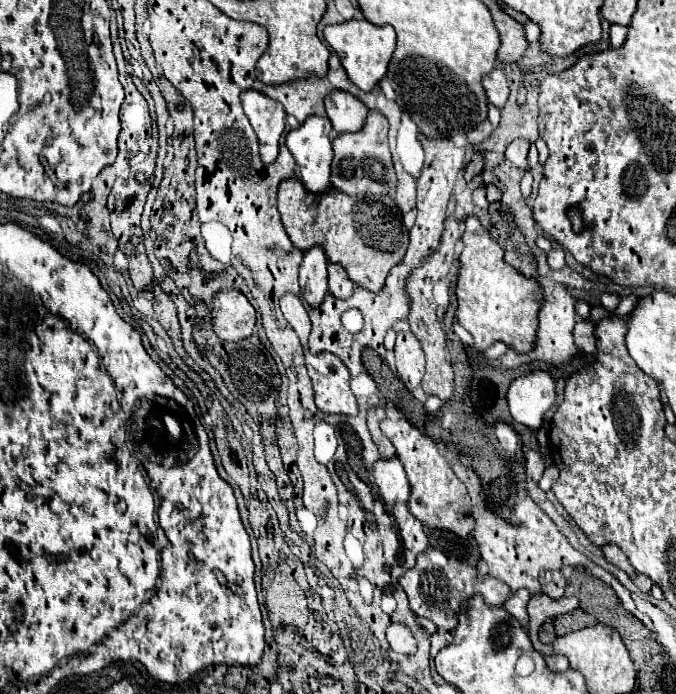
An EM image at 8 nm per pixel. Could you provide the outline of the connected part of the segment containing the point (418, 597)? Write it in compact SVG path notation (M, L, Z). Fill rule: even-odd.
M430 547L424 553L420 553L416 565L406 575L400 577L400 585L410 599L410 609L420 617L428 617L430 621L436 623L438 629L444 629L444 631L452 631L456 627L456 615L460 611L460 605L468 601L472 595L482 593L486 603L490 605L504 605L506 597L510 595L508 585L492 577L490 577L490 591L486 591L488 575L478 575L472 565L458 561L454 557L448 557L442 551L436 551Z

